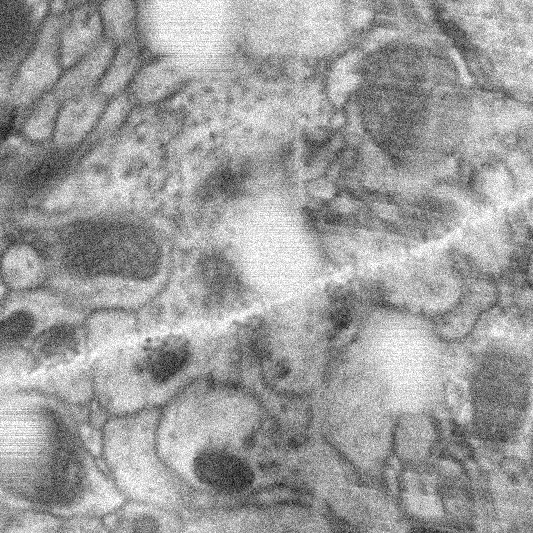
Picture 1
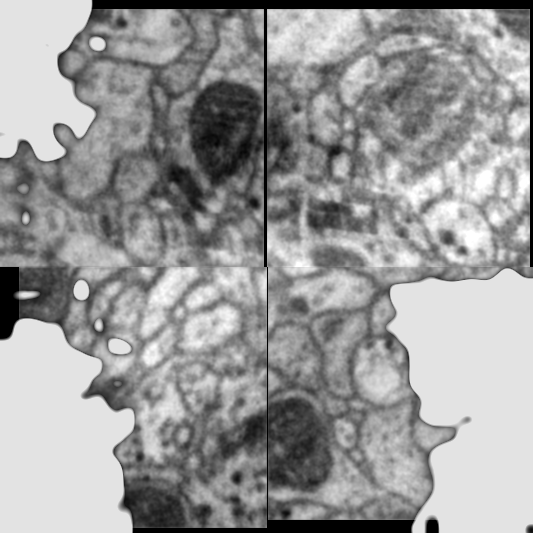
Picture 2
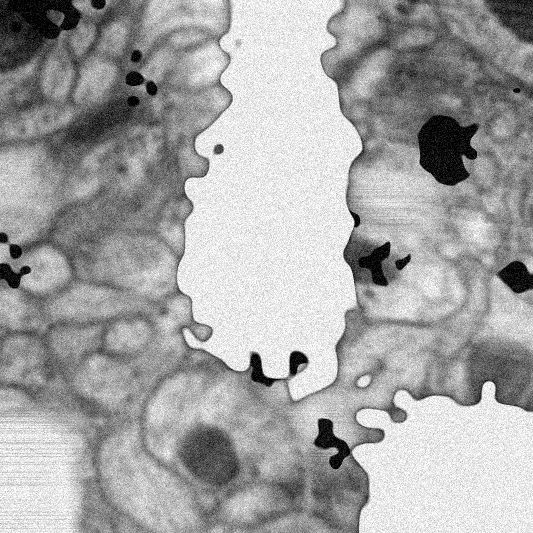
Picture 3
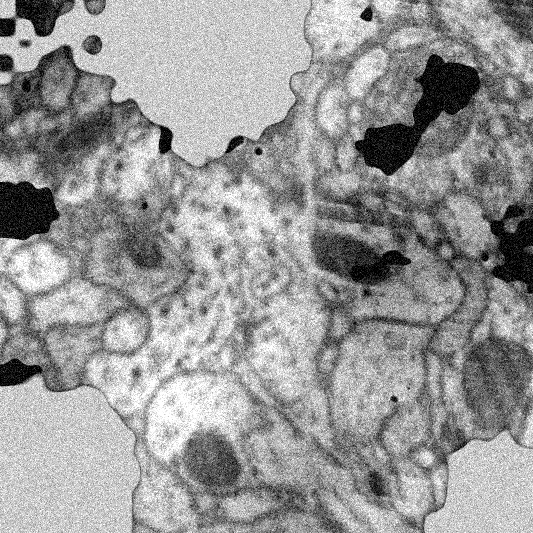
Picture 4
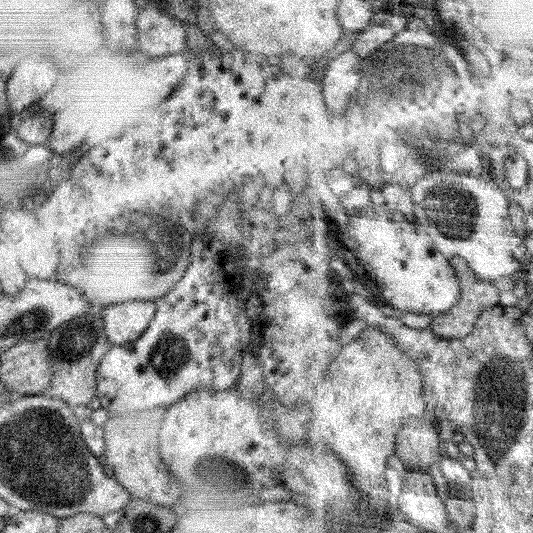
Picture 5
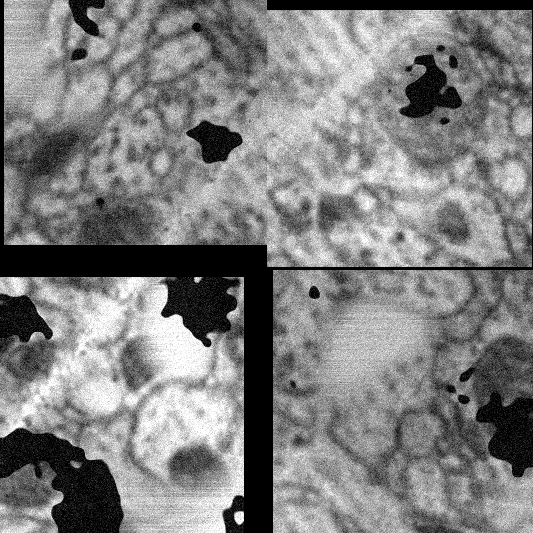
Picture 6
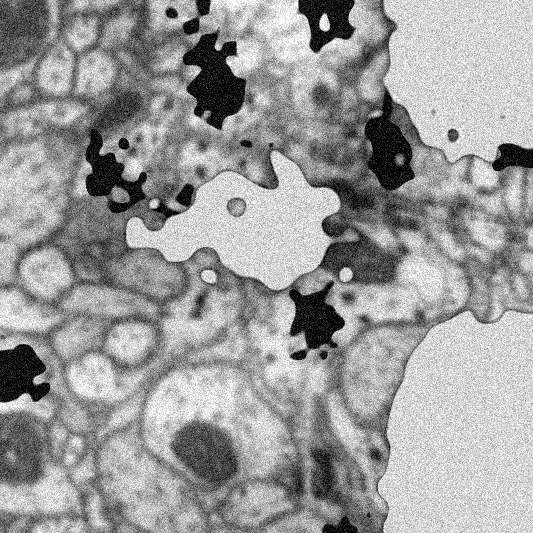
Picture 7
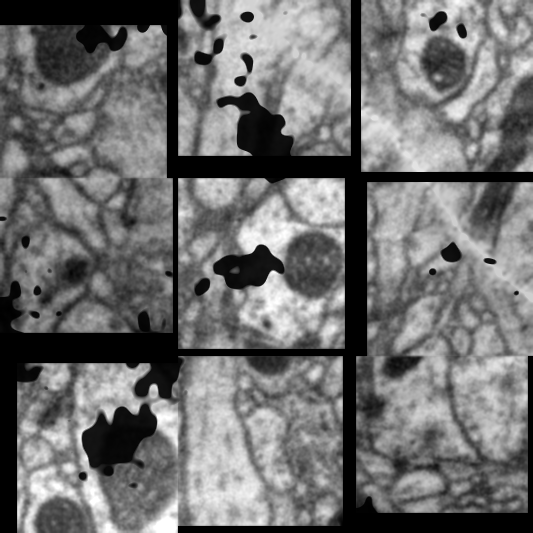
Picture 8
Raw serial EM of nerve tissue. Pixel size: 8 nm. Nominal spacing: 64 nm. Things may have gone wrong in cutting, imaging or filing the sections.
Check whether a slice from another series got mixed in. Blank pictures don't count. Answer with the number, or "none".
8

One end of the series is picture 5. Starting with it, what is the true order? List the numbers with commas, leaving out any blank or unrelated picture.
5, 1, 6, 2, 4, 3, 7

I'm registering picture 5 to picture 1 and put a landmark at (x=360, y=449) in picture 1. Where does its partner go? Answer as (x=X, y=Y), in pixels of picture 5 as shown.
(x=361, y=450)

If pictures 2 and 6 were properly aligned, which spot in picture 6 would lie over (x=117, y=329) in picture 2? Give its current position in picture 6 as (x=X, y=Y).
(x=94, y=55)

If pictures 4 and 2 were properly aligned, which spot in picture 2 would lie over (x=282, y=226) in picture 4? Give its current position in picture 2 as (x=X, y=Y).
(x=278, y=234)

